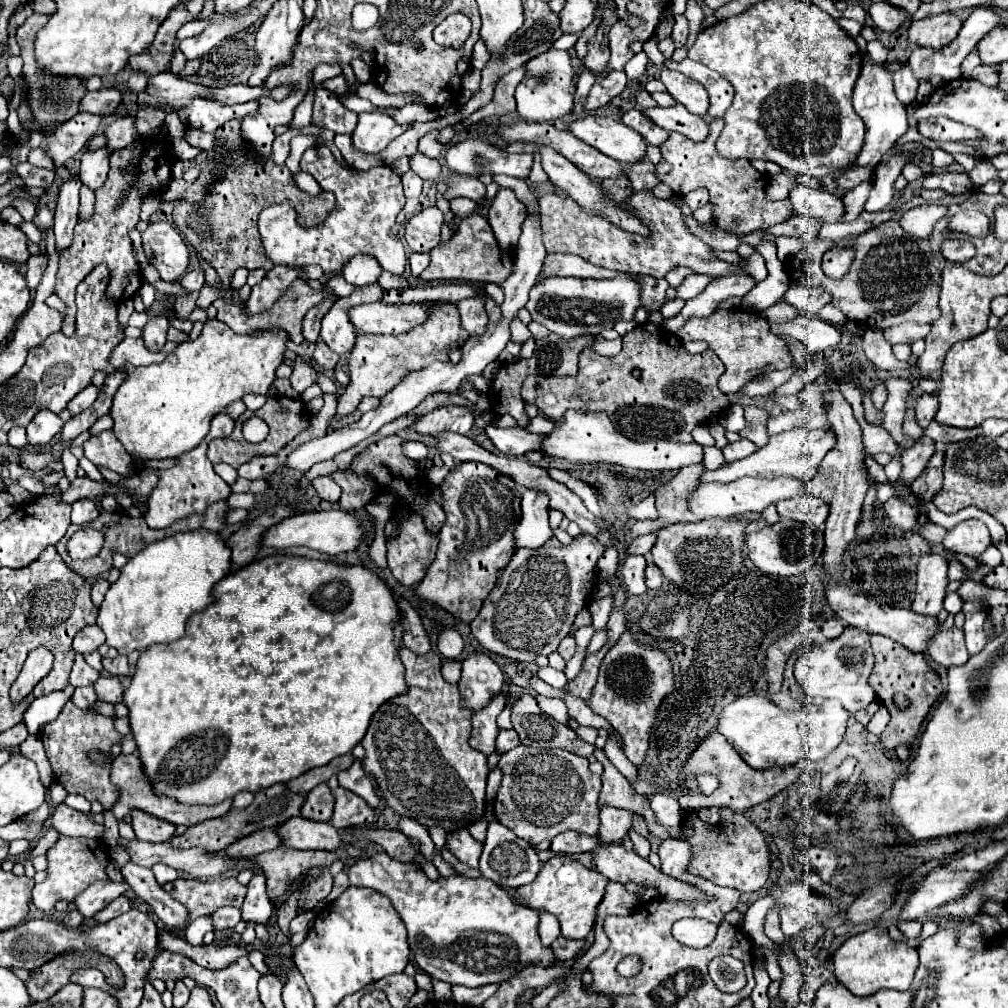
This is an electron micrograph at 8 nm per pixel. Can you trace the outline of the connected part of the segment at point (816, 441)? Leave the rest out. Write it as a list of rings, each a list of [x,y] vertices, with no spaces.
[[[794,428],[790,432],[772,436],[770,442],[756,450],[754,454],[750,454],[748,458],[736,460],[736,462],[728,462],[722,464],[716,470],[706,470],[698,484],[710,484],[710,482],[720,482],[720,484],[730,484],[732,480],[738,480],[742,476],[752,476],[752,474],[762,474],[762,478],[774,478],[774,476],[796,476],[800,480],[812,482],[820,460],[826,456],[828,450],[834,448],[834,432],[832,430],[806,430],[806,428]]]

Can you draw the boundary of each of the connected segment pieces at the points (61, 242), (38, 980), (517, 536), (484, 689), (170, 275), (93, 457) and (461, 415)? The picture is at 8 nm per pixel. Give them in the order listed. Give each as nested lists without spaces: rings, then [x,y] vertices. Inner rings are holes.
[[[70,174],[68,180],[60,186],[58,202],[54,210],[54,236],[56,236],[56,250],[64,250],[70,246],[72,230],[78,222],[78,194],[80,194],[80,178],[78,174]]]
[[[94,948],[88,950],[72,950],[54,956],[40,968],[30,972],[30,978],[26,980],[26,990],[32,996],[34,1002],[42,1002],[44,998],[54,996],[62,986],[70,982],[70,976],[80,968],[98,968],[104,972],[108,982],[114,988],[120,988],[124,984],[124,976],[118,964],[112,962],[112,958],[96,952]]]
[[[536,490],[522,494],[522,520],[514,530],[514,548],[540,548],[554,532],[548,526],[548,496]]]
[[[474,652],[462,662],[462,678],[458,686],[466,706],[470,706],[472,712],[476,712],[478,706],[486,706],[486,702],[498,694],[502,684],[504,672],[490,656]]]
[[[150,222],[148,230],[142,234],[142,246],[148,260],[158,268],[162,280],[176,282],[188,272],[188,246],[170,222]]]
[[[112,430],[90,436],[90,440],[84,444],[84,454],[96,466],[104,466],[122,476],[132,476],[136,472],[130,456],[126,450],[122,450],[122,444],[114,438]]]
[[[446,406],[418,418],[410,428],[422,436],[438,436],[442,432],[466,434],[472,428],[472,424],[474,424],[474,416],[468,408]]]

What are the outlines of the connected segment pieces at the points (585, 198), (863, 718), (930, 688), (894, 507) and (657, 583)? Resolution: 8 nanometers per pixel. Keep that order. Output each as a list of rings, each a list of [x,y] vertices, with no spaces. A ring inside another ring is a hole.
[[[512,142],[512,144],[508,144],[508,148],[510,148],[510,152],[528,152],[528,154],[538,152],[540,158],[542,158],[542,168],[544,168],[544,172],[548,174],[550,182],[556,184],[556,186],[558,186],[560,190],[564,190],[566,194],[570,194],[570,198],[574,198],[580,206],[586,206],[586,212],[590,212],[590,214],[602,214],[604,218],[608,218],[610,222],[622,226],[622,228],[628,230],[628,232],[636,232],[636,234],[648,236],[650,230],[646,230],[646,226],[642,226],[642,222],[638,222],[638,218],[634,218],[632,214],[626,214],[626,212],[618,210],[612,202],[606,202],[606,200],[602,198],[602,188],[594,186],[594,184],[590,182],[590,178],[588,178],[576,164],[568,162],[568,158],[564,158],[564,156],[558,154],[558,152],[554,152],[550,146],[538,146],[538,144],[534,144],[534,142]]]
[[[874,700],[874,702],[872,702],[868,708],[864,708],[864,710],[856,712],[856,714],[854,714],[854,718],[856,718],[856,720],[862,724],[862,726],[866,726],[878,708],[880,708],[880,702],[878,702],[878,700]]]
[[[872,634],[870,636],[870,644],[872,644],[872,652],[874,652],[874,670],[870,674],[870,684],[876,690],[876,698],[886,704],[886,708],[890,710],[890,724],[886,726],[886,730],[880,734],[880,744],[884,750],[894,750],[898,744],[906,744],[910,746],[924,722],[924,718],[928,716],[932,704],[938,700],[938,696],[944,692],[942,682],[938,678],[938,674],[930,668],[930,664],[926,662],[924,654],[916,654],[906,650],[902,644],[894,642],[892,638],[880,636],[880,634]],[[902,692],[908,698],[908,708],[898,708],[894,704],[894,696]]]
[[[890,498],[888,502],[884,502],[884,514],[888,516],[890,524],[894,524],[894,526],[898,526],[902,530],[914,528],[916,518],[918,518],[918,512],[900,498]]]
[[[648,560],[648,568],[646,568],[646,586],[650,590],[658,590],[662,586],[662,572]]]

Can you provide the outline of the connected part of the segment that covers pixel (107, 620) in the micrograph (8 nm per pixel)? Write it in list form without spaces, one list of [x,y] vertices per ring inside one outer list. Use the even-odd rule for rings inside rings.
[[[192,530],[150,544],[148,550],[128,560],[122,568],[122,576],[110,586],[100,604],[96,624],[106,634],[106,644],[120,654],[130,654],[132,650],[182,638],[188,618],[212,602],[210,590],[228,570],[230,550],[226,550],[218,534]]]

